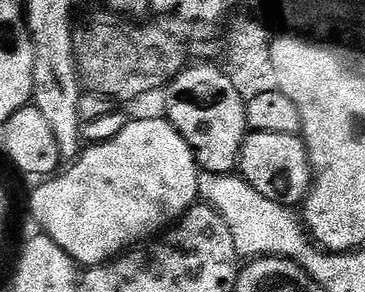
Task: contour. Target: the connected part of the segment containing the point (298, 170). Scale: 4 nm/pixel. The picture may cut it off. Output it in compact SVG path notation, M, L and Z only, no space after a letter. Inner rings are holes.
M249 131L241 146L238 172L254 190L258 190L258 194L266 194L266 198L279 204L303 205L308 189L312 187L312 163L308 148L299 135Z

